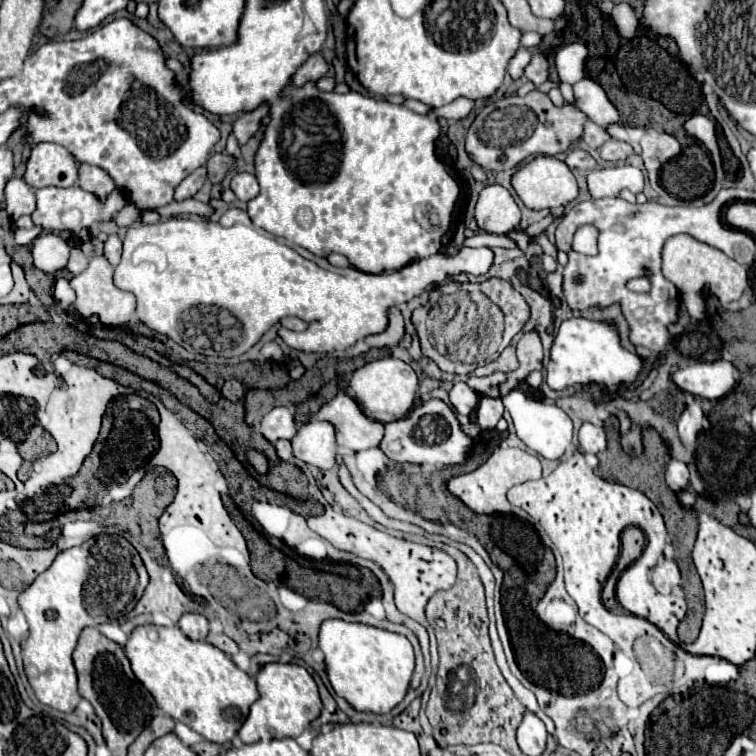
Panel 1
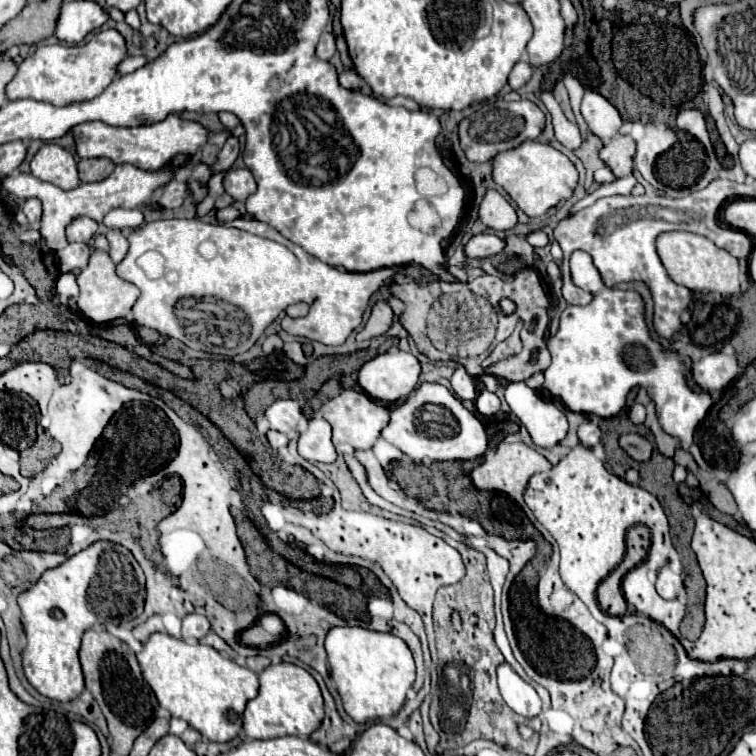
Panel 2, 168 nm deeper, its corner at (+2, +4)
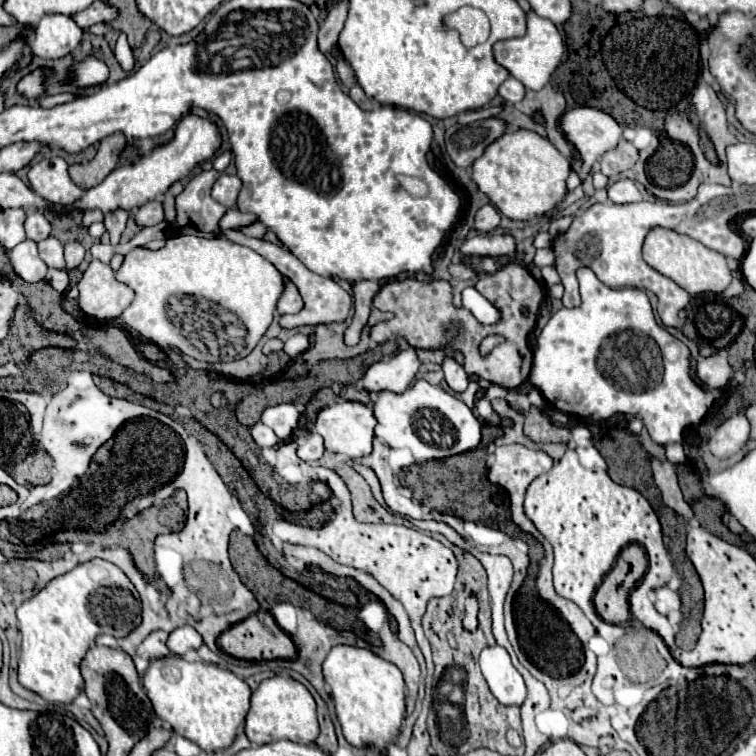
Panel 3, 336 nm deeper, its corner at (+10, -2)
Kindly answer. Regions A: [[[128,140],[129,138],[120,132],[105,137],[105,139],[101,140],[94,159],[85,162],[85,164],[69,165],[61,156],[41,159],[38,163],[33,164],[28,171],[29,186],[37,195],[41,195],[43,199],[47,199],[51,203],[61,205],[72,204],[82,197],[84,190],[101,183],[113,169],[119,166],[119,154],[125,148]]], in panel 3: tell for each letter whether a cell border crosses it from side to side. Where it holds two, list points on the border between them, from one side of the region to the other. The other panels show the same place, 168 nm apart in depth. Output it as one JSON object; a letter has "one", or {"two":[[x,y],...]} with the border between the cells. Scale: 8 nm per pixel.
{"A":{"two":[[70,165],[67,168],[69,177],[83,190]]}}

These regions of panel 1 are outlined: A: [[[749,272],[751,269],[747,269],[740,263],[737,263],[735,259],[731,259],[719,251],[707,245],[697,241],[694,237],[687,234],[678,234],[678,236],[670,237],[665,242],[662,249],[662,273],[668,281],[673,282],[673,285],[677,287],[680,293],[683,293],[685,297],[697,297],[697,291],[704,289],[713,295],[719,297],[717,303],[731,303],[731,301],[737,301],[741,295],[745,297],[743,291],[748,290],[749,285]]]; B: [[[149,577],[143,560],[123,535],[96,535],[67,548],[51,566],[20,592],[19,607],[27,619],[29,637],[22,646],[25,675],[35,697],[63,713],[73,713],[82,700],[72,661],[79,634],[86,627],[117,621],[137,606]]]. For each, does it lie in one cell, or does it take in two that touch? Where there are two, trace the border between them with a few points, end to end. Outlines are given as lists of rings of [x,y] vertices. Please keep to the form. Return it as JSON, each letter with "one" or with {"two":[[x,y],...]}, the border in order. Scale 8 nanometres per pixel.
{"A":"one","B":"one"}

